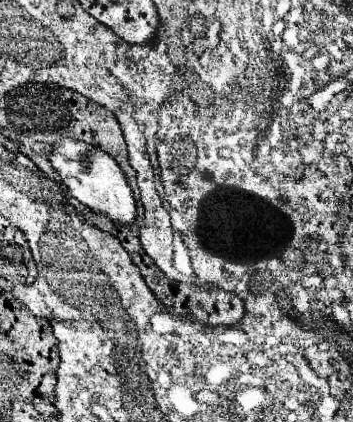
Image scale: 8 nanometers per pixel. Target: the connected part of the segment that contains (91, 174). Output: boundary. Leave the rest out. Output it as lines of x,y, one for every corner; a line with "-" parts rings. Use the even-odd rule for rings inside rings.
64,137
54,145
50,163
58,171
62,181
66,183
68,193
72,197
76,197
82,205
90,207
96,213
104,213
106,217
110,217
112,221
116,221
120,225
130,225
134,221
136,201
132,195
132,189
126,181
124,171
120,169
116,159
112,159
112,155
108,155
106,151
102,151
90,143
82,143
80,139

